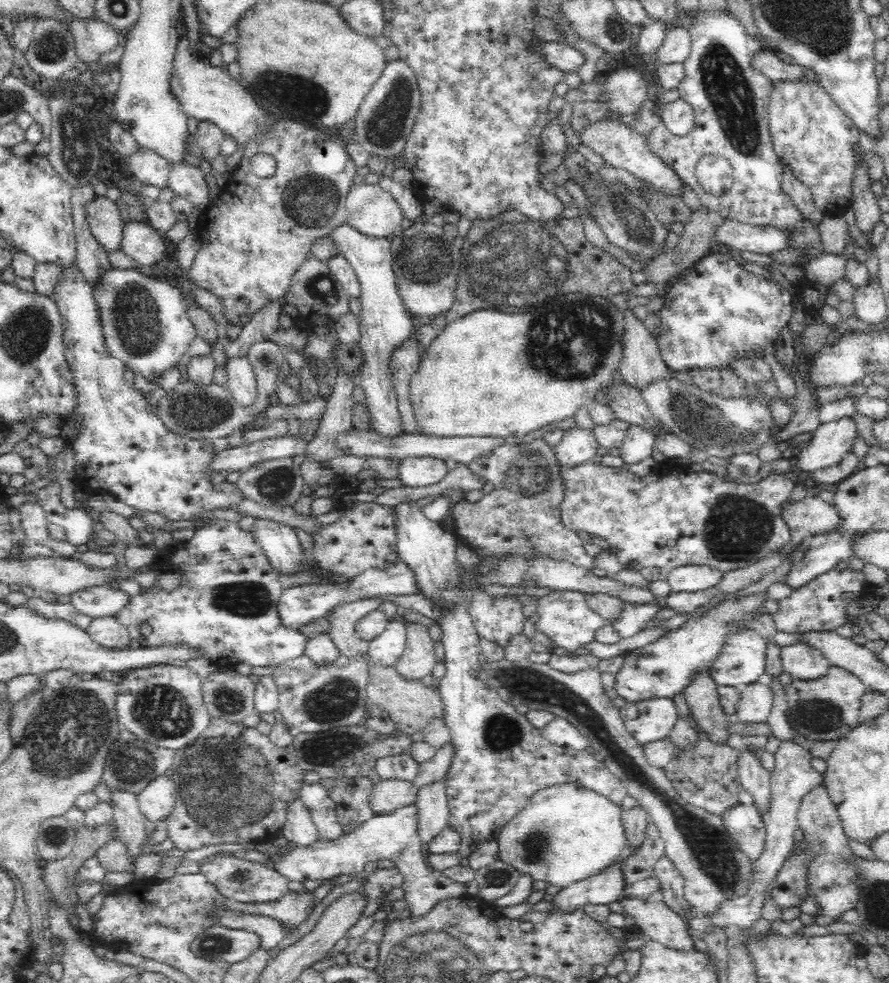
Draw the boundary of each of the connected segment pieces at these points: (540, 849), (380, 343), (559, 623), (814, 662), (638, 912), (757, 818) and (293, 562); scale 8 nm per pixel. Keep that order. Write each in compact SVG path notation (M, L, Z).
M555 784L535 792L507 824L500 830L497 842L501 861L514 866L521 873L530 873L533 880L564 888L612 864L620 856L628 856L628 845L622 827L622 807L608 800L602 793L579 784Z
M347 221L333 228L326 235L336 246L338 255L342 255L351 264L361 286L359 296L360 314L357 317L359 318L359 333L361 334L360 344L367 356L365 357L365 366L361 369L359 376L357 376L357 383L363 388L366 396L363 403L364 408L366 408L366 414L368 414L368 420L370 420L369 432L381 436L381 438L400 438L400 436L404 436L407 433L403 430L403 418L401 418L399 412L399 402L394 383L392 383L392 377L390 377L388 363L390 363L392 352L394 352L394 348L398 346L398 343L413 337L416 322L414 316L406 310L395 283L396 277L392 268L391 241L389 238L366 236L348 224Z
M552 591L538 599L536 612L538 621L533 626L552 640L559 651L572 652L593 642L596 630L608 622L585 605L583 592L580 591Z
M794 642L779 649L784 672L794 679L815 679L828 670L829 662L824 655L803 642Z
M621 895L618 904L622 906L622 912L632 916L636 924L647 938L652 938L664 944L666 949L692 950L694 949L694 939L688 933L687 921L676 913L672 907L668 906L659 896L649 898L629 898Z
M739 802L723 812L721 818L730 838L754 867L765 852L767 842L767 829L758 808L754 804Z
M260 518L254 522L251 535L274 570L293 574L303 557L296 530L275 520Z

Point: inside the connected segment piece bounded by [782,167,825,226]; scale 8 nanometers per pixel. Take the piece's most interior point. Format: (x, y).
(801, 195)

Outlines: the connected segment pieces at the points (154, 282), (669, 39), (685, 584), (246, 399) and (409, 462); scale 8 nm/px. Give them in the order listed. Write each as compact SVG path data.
M138 268L132 270L108 270L102 278L100 288L93 291L97 309L100 311L102 334L107 352L113 358L120 360L125 369L132 371L135 375L142 375L149 381L154 381L166 368L174 366L186 352L190 344L196 339L195 328L188 320L183 307L183 302L188 299L196 303L192 289L169 285L168 283L152 278L140 271Z
M684 27L667 29L666 36L655 52L656 64L683 63L689 55L691 42Z
M684 565L673 568L667 578L671 592L698 592L722 582L726 571L709 566Z
M230 356L223 366L228 378L228 392L239 404L252 406L252 401L256 398L257 383L250 360L247 356Z
M408 457L400 462L398 473L404 486L428 487L444 481L450 463L445 459L432 457Z

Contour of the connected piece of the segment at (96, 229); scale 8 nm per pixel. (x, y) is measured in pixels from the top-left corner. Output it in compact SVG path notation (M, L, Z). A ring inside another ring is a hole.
M106 195L92 197L85 204L85 219L104 252L119 250L124 222L114 201Z

